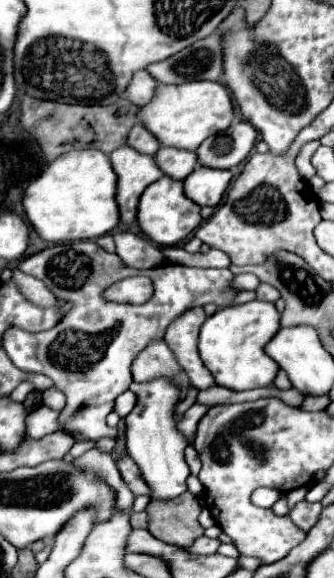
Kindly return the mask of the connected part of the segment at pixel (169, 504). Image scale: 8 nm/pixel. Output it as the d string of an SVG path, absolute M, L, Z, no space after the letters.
M189 491L169 501L151 501L145 511L149 515L149 533L169 545L173 545L173 537L159 535L175 535L177 547L187 547L203 535L203 527L197 521L201 505Z

